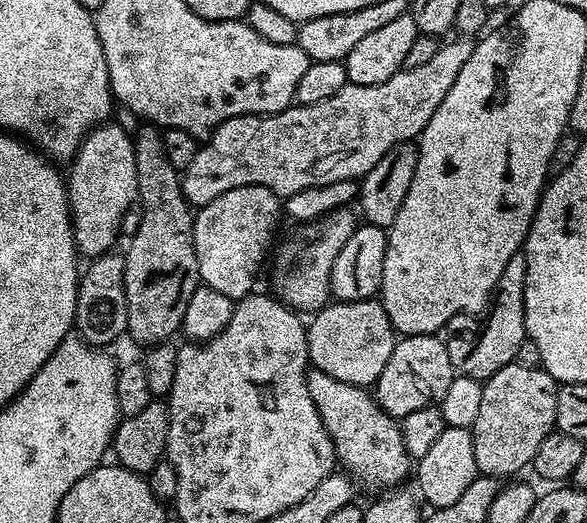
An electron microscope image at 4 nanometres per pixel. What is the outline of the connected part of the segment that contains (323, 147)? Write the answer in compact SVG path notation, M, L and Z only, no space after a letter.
M461 36L453 40L455 42L443 41L436 56L432 56L424 64L419 64L417 68L397 70L388 80L384 80L384 84L348 84L340 88L336 96L320 100L320 104L291 104L279 114L267 114L262 117L245 114L221 122L213 130L208 141L199 145L192 164L188 164L188 168L181 175L183 196L191 207L201 208L234 186L263 185L285 199L304 188L323 186L349 178L361 180L372 168L372 164L376 164L376 160L380 160L384 152L388 152L388 148L401 142L414 142L421 135L428 120L432 120L432 112L440 108L440 100L448 96L448 88L456 84L460 68L464 68L464 64L468 64L468 56L472 56L474 42Z

